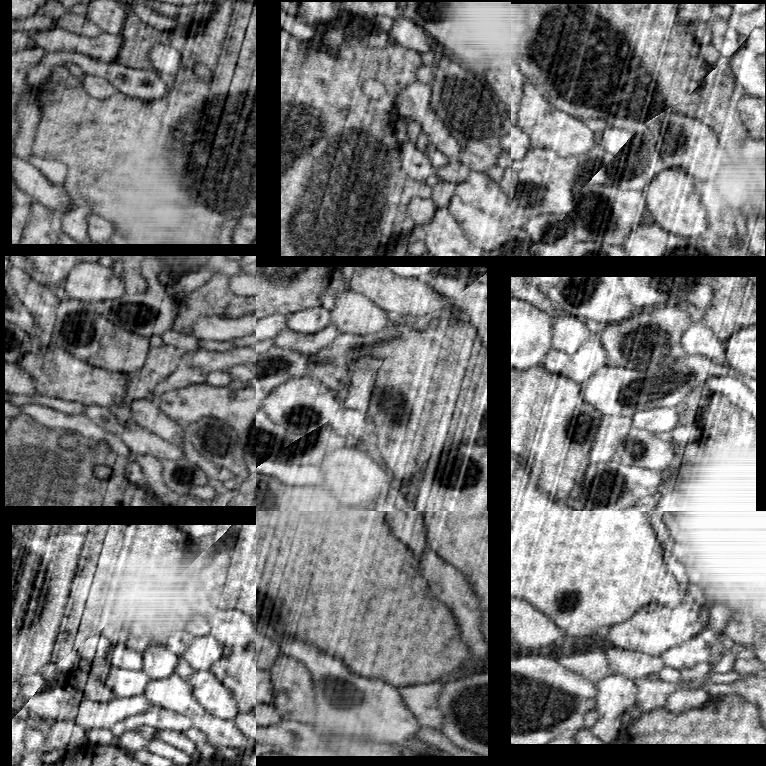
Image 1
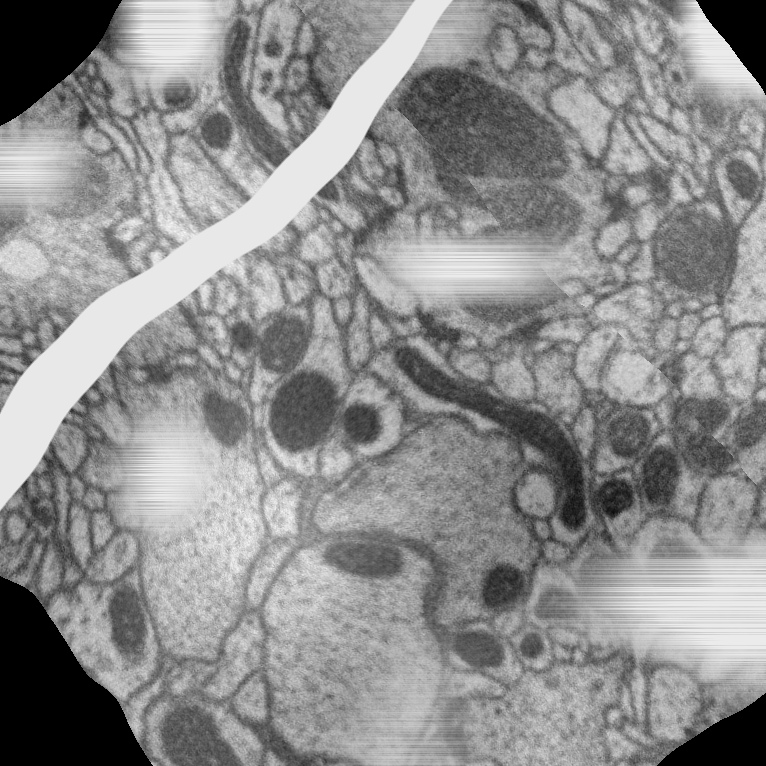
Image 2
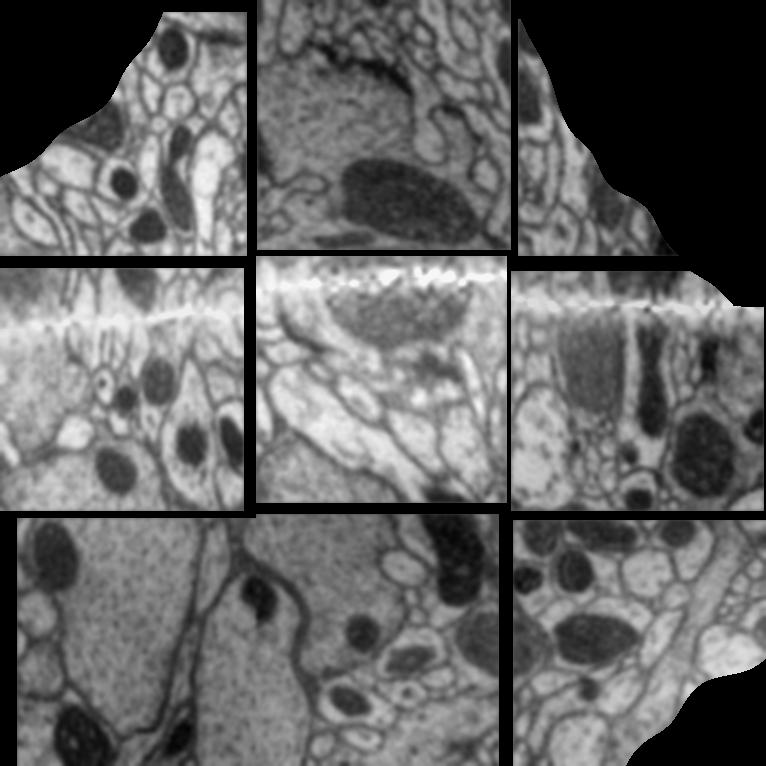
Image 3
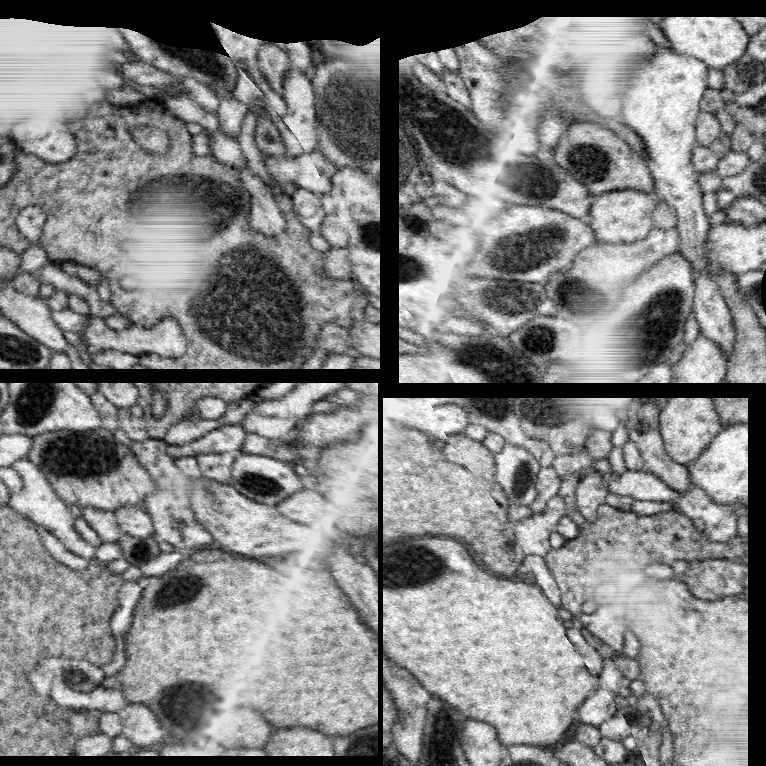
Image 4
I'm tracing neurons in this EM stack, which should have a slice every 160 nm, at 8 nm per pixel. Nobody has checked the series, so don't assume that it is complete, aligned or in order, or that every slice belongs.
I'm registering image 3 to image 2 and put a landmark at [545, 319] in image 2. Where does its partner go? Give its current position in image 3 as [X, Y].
[437, 343]

